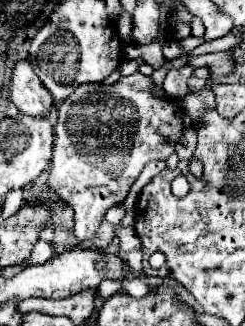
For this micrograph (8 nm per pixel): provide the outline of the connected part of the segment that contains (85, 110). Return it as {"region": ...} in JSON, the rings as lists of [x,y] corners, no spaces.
{"region":[[[135,73],[123,77],[113,85],[87,83],[77,87],[57,109],[55,145],[53,145],[53,171],[49,175],[49,187],[75,211],[75,237],[77,243],[93,241],[99,225],[109,207],[121,205],[131,185],[153,159],[167,159],[181,137],[181,107],[173,99],[155,97],[151,93],[151,77]]]}

